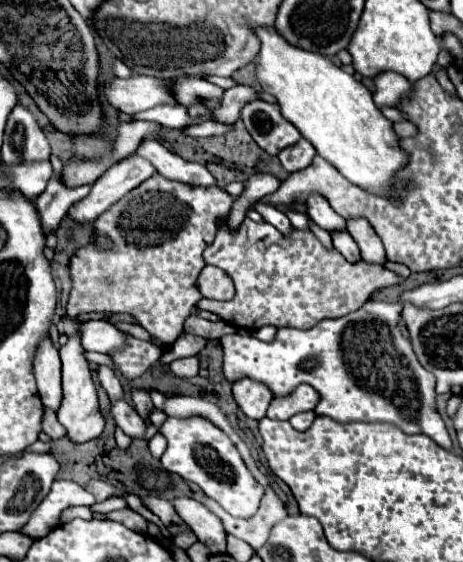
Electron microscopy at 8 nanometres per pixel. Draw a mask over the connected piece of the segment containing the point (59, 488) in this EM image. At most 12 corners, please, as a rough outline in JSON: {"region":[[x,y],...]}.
{"region":[[56,480],[20,532],[42,538],[64,508],[90,506],[94,496],[72,480]]}

